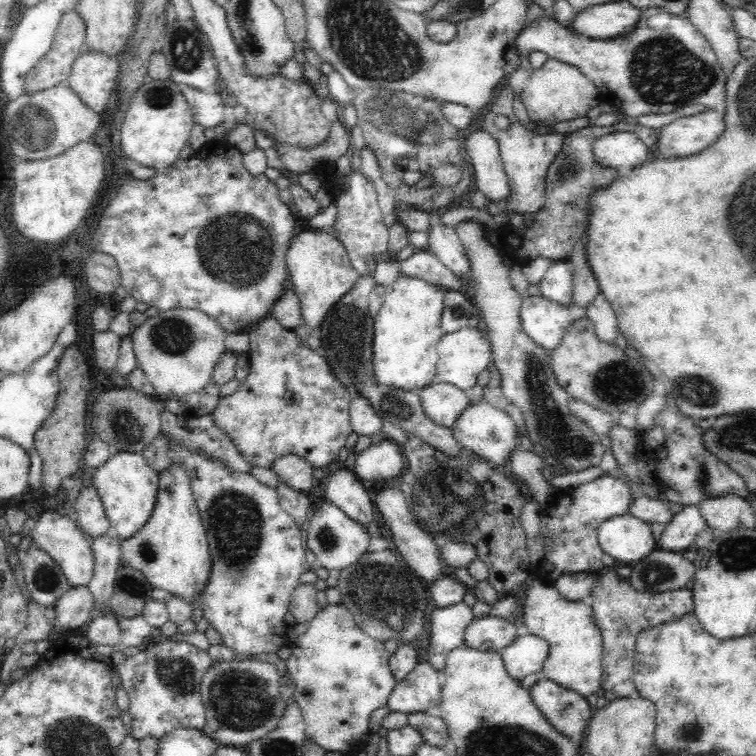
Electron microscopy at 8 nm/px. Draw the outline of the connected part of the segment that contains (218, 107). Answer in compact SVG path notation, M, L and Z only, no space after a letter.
M186 84L177 85L182 91L186 102L190 105L195 122L203 129L216 128L223 123L225 96L222 94L200 92L192 86Z

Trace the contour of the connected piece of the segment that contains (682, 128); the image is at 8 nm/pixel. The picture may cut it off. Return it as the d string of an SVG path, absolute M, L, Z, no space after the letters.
M712 109L682 116L660 129L653 152L664 159L696 155L716 142L724 128L724 115Z

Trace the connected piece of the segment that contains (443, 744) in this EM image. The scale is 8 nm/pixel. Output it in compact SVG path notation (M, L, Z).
M425 712L408 714L408 725L416 728L424 742L436 748L449 749L451 738L446 729L446 723L441 716L428 715Z

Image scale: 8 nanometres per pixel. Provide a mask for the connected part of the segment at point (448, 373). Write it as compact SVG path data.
M462 327L454 332L444 333L437 344L439 361L433 382L446 382L463 391L477 384L478 374L487 369L492 361L490 342L483 327Z

